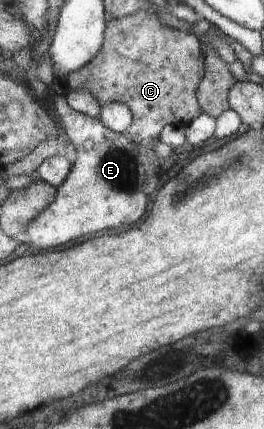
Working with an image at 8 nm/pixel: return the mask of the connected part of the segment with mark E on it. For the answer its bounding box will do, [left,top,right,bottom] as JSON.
[26,93,148,249]

